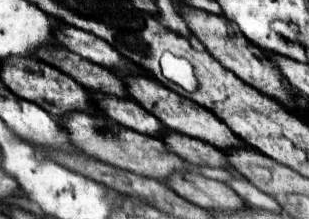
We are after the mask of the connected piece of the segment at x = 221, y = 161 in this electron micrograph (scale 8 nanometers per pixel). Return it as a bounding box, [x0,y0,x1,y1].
[161,127,229,167]

